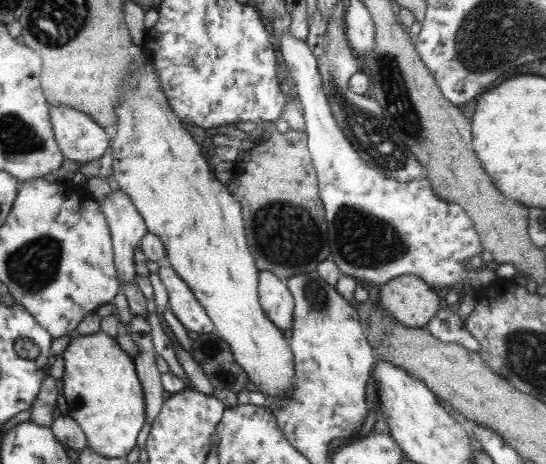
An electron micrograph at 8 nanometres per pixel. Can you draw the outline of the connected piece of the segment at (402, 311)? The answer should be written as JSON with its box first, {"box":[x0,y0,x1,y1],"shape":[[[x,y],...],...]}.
{"box":[379,274,441,328],"shape":[[[411,274],[393,278],[391,282],[384,283],[379,291],[385,311],[397,318],[399,323],[412,328],[425,328],[440,309],[441,295],[441,291]]]}

